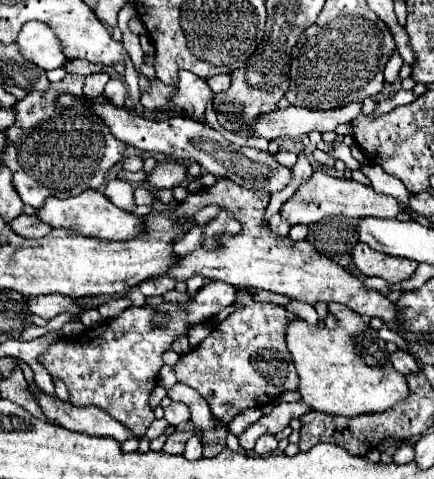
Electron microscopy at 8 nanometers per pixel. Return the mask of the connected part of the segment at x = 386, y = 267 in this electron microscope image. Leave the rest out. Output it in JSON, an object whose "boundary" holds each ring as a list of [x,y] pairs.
{"boundary":[[[358,242],[356,248],[354,248],[354,264],[362,274],[384,278],[390,284],[396,284],[396,282],[412,278],[412,274],[418,268],[416,262],[410,262],[410,260],[404,260],[404,258],[386,256],[382,252],[372,250],[370,246],[366,246],[362,242]]]}

